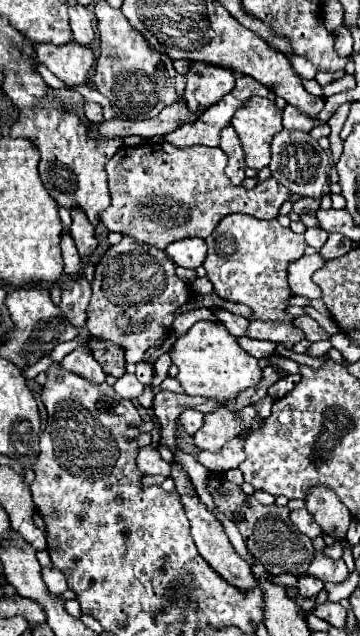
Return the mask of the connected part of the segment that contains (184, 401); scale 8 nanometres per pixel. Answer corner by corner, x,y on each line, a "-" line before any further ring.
166,390
158,392
154,398
154,414
160,420
160,446
170,448
170,452
178,450
176,420
188,408
208,414
208,412
214,412
214,408
218,408
218,400
214,402
210,398
196,398
196,396
174,394
174,392
166,392

